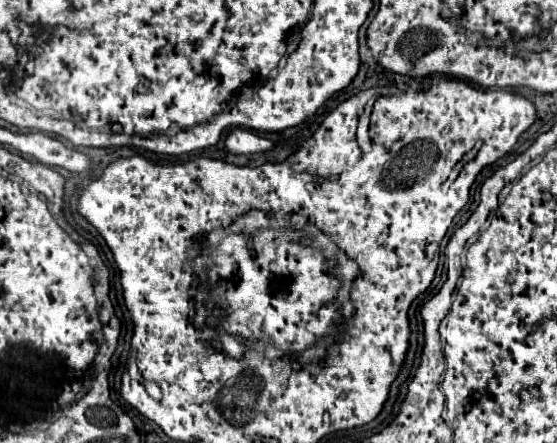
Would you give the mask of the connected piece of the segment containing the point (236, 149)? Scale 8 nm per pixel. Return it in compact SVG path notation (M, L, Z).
M232 129L226 139L224 145L230 153L258 153L258 151L268 151L274 147L274 143L266 137L260 137L248 129Z

